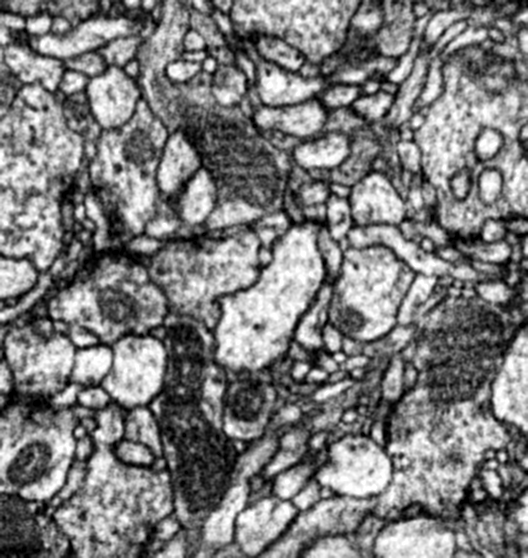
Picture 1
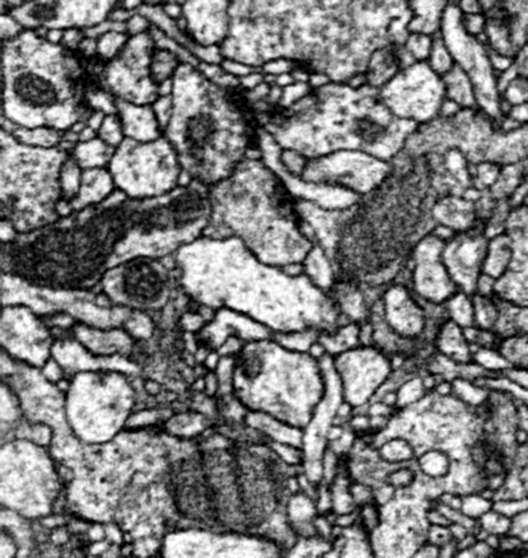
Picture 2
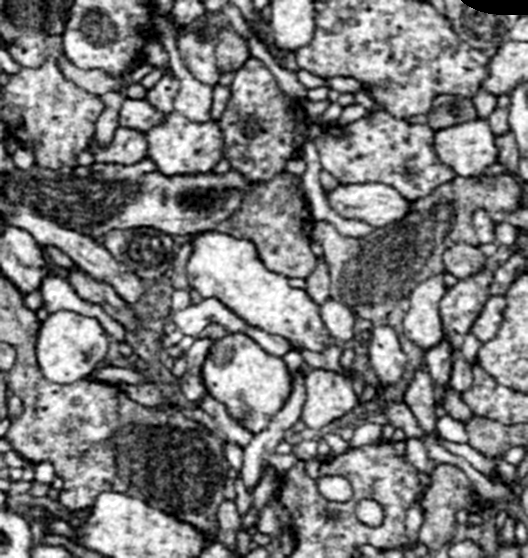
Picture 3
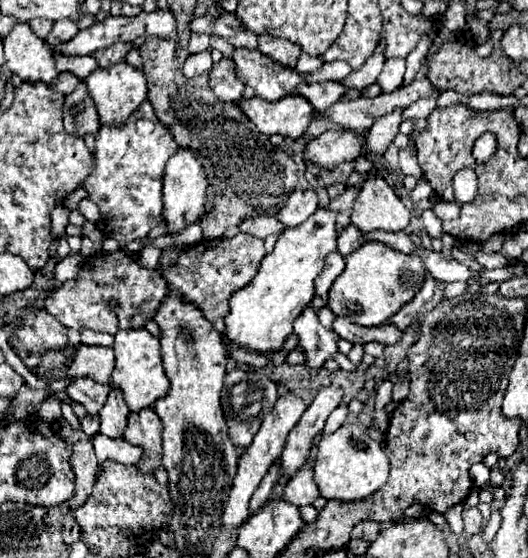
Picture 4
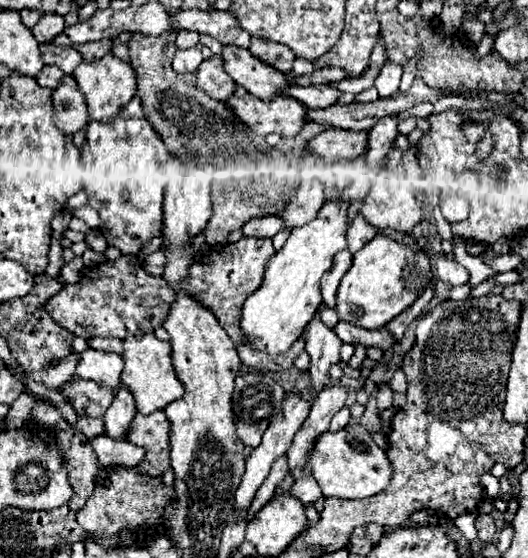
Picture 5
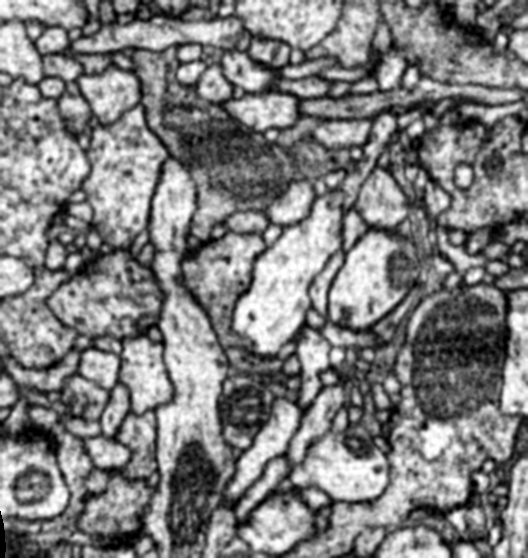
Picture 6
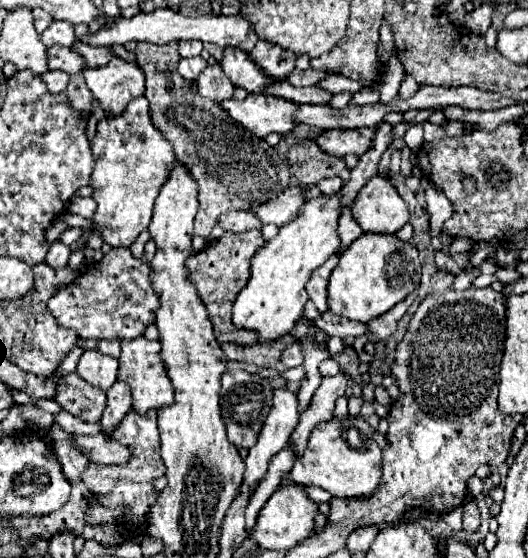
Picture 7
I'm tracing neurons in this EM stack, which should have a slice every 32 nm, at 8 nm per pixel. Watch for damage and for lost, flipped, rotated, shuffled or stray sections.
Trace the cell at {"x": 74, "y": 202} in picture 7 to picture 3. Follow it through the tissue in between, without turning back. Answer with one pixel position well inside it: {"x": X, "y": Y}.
{"x": 352, "y": 113}

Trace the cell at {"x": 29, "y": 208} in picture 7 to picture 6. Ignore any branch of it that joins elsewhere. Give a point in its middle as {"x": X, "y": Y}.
{"x": 9, "y": 183}

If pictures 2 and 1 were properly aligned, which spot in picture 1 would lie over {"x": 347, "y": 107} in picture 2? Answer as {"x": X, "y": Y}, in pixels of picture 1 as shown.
{"x": 115, "y": 162}

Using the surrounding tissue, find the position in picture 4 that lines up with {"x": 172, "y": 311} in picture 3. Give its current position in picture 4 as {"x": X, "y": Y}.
{"x": 310, "y": 363}

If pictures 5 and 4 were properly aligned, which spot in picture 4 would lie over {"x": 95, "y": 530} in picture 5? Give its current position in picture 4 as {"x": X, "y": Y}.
{"x": 94, "y": 530}

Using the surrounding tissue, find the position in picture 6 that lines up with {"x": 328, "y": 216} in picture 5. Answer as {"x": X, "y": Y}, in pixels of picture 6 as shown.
{"x": 322, "y": 214}

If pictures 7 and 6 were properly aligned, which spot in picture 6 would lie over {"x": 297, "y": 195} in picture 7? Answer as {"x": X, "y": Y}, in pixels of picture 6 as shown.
{"x": 302, "y": 191}

